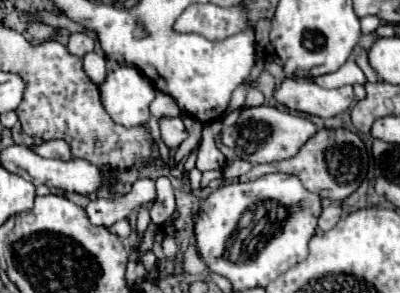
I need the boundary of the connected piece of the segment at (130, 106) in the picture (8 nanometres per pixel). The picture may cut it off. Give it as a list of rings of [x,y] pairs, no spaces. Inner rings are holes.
[[[130,65],[110,71],[100,85],[100,99],[106,113],[124,127],[144,125],[148,121],[148,107],[156,93],[154,83]]]

